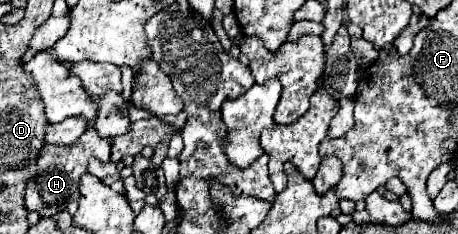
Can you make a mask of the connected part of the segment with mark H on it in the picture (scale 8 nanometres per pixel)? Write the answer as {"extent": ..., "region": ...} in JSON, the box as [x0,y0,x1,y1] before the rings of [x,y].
{"extent":[25,126,111,216],"region":[[[91,126],[79,136],[77,142],[69,146],[45,146],[43,158],[39,160],[39,170],[25,188],[25,208],[35,210],[39,216],[55,216],[57,212],[67,208],[69,202],[79,200],[79,178],[87,172],[87,162],[91,156],[102,162],[109,162],[111,156],[111,138],[103,140]]]}

